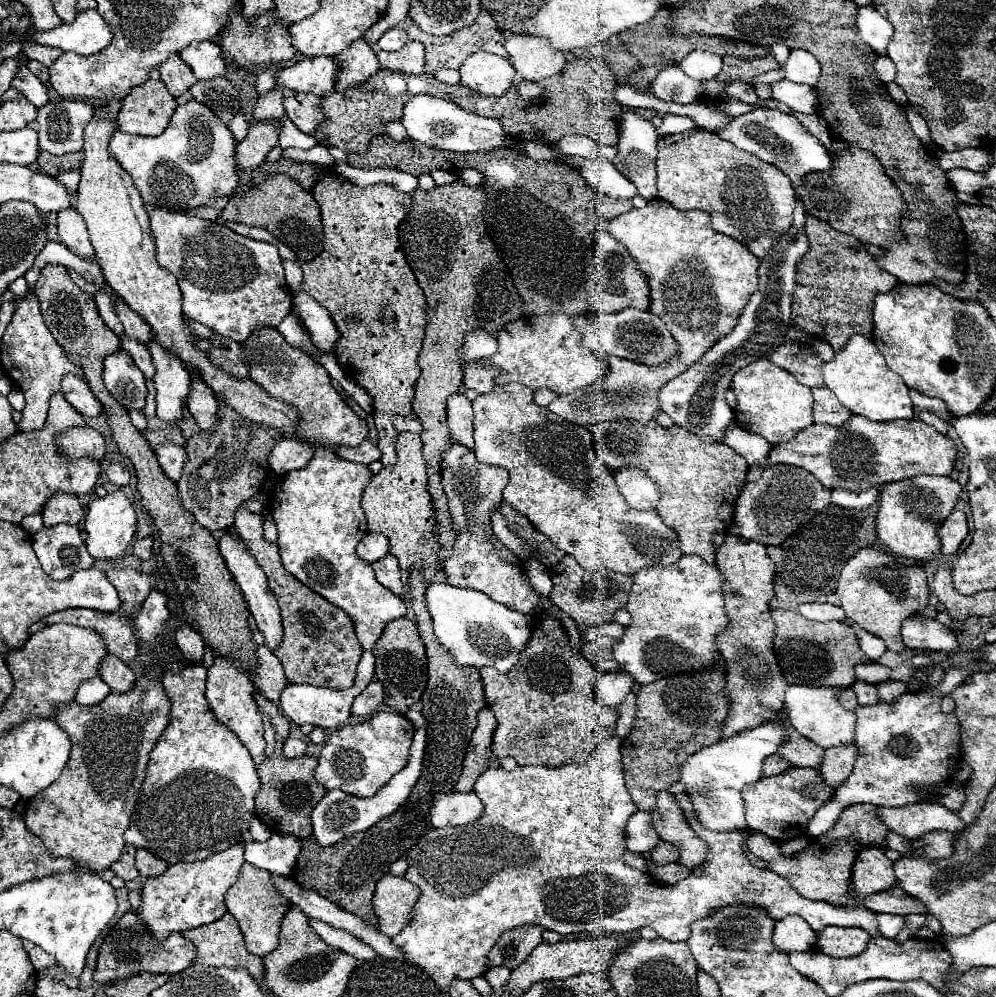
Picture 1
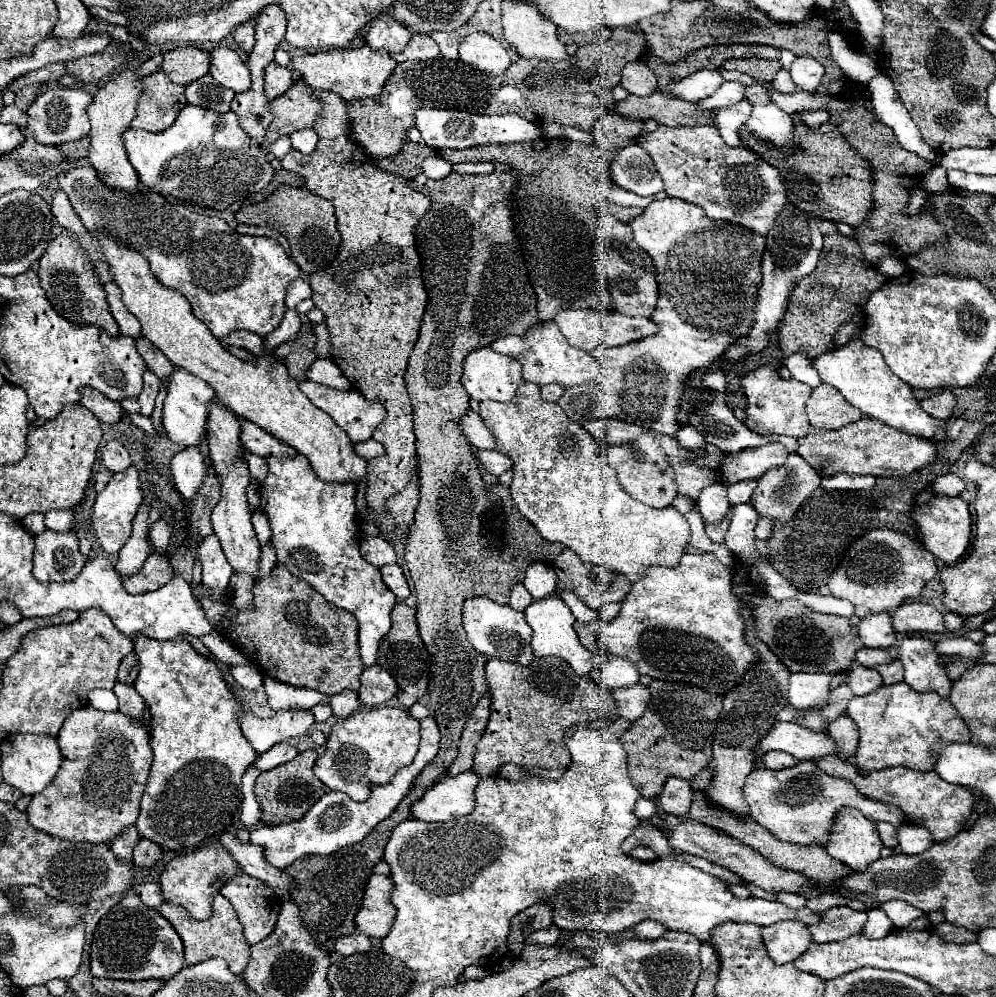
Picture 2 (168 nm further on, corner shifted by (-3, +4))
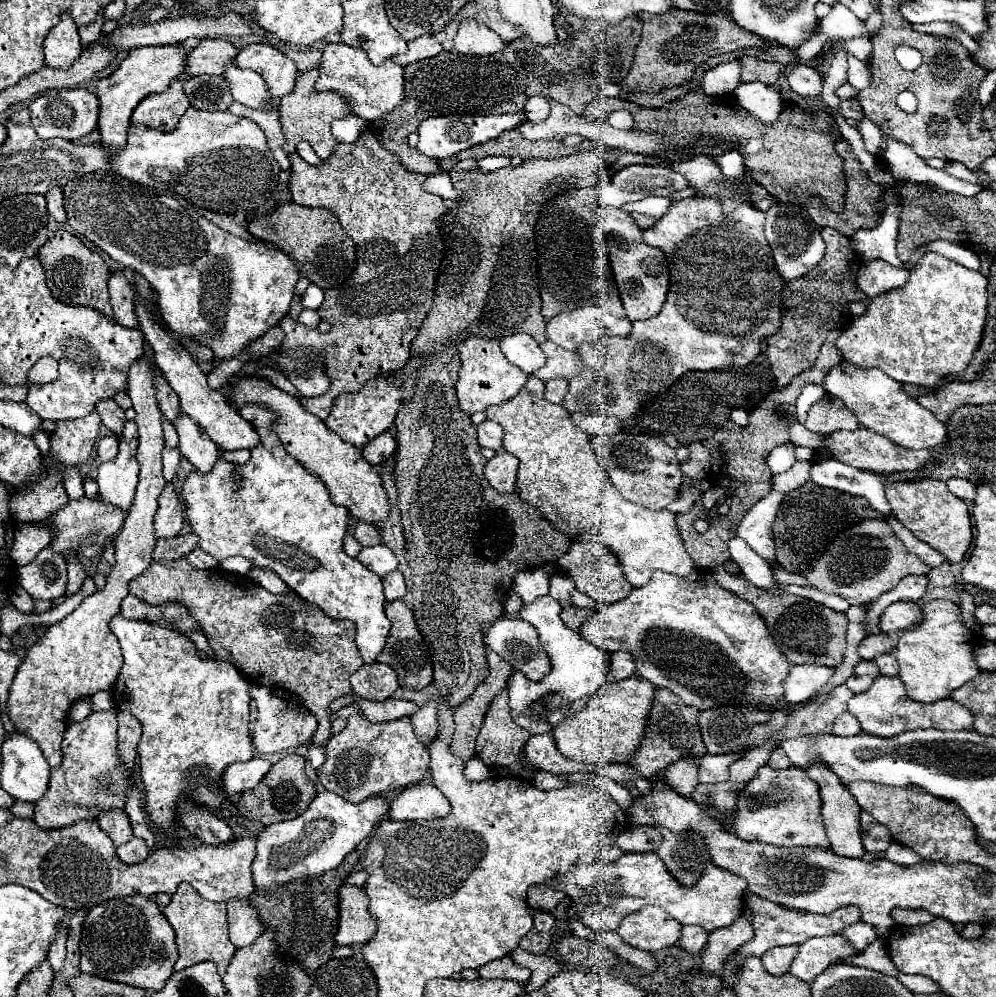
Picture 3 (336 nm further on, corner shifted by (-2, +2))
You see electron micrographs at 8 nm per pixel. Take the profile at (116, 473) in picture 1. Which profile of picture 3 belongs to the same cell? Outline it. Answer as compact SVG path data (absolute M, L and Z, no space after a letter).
M103 437L97 445L97 455L101 461L113 461L119 453L119 439L117 437Z

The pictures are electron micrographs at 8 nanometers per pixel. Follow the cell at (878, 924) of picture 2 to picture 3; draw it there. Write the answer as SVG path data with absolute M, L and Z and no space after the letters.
M859 921L859 923L851 925L851 927L847 927L843 931L843 937L847 937L855 949L863 951L867 947L867 943L873 943L879 935L877 935L875 925L865 923L865 921Z

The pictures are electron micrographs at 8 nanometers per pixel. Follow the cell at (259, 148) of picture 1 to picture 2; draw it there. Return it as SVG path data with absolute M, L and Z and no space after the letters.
M296 81L282 97L272 101L274 121L266 133L268 143L274 143L282 135L292 135L294 131L314 127L322 107L324 103L314 97L312 89L304 81Z

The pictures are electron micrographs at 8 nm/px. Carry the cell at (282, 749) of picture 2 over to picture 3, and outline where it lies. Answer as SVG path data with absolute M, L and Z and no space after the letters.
M255 757L247 763L233 763L229 769L225 769L225 775L223 775L225 791L233 795L233 793L243 793L247 789L257 787L271 765L273 763L263 757Z

